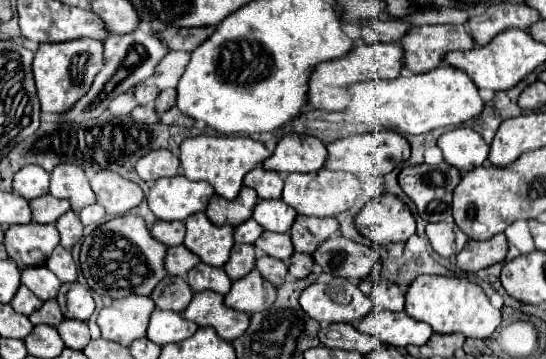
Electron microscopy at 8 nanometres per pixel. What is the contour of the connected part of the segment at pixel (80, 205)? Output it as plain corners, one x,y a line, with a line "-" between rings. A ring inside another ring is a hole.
70,163
56,165
56,169
50,173
50,193
58,199
68,199
74,213
80,213
84,207
96,201
84,171

